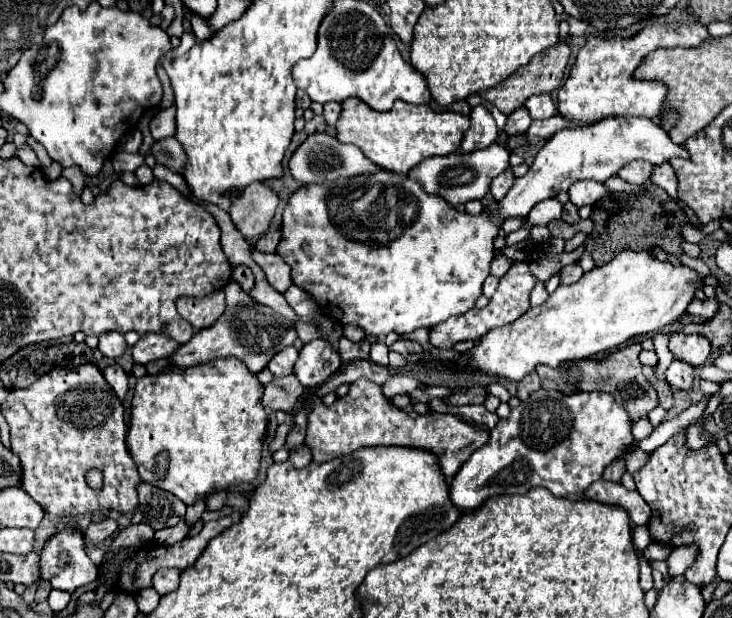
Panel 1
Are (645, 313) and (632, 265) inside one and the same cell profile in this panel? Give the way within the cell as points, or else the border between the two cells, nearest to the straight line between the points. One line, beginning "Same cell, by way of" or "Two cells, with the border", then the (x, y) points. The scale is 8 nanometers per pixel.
Same cell, by way of (636, 289)

